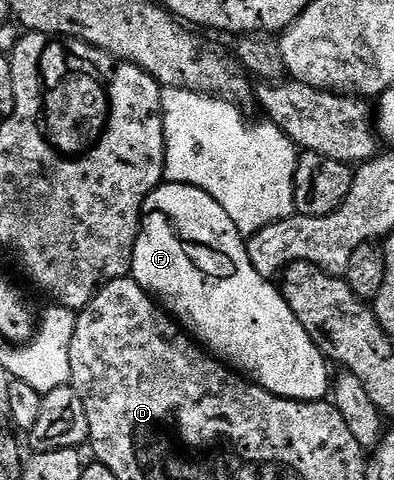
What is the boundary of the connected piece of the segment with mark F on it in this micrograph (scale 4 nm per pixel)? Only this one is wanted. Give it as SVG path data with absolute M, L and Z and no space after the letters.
M169 182L159 184L158 189L146 199L142 207L142 228L138 231L138 241L134 247L132 279L145 292L151 293L158 298L163 296L167 300L167 304L164 304L165 311L183 329L189 330L193 339L209 355L221 360L223 364L229 366L233 371L245 376L247 380L259 384L261 388L268 390L274 396L284 397L285 400L317 400L322 402L327 399L328 393L332 388L332 372L330 376L329 370L326 369L328 367L326 357L314 345L312 338L308 338L304 326L300 326L300 322L296 318L296 314L292 314L288 302L284 302L281 291L271 281L266 280L260 274L256 274L256 266L252 266L252 262L248 258L246 240L242 233L236 230L236 222L232 222L232 218L228 218L227 212L224 211L224 206L220 206L220 202L216 202L216 198L212 198L212 194L187 184L172 184Z

